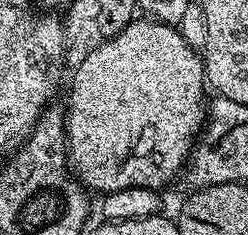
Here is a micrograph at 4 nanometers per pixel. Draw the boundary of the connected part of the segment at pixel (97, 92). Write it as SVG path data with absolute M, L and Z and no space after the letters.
M148 16L138 17L131 21L122 31L113 38L98 41L99 44L82 60L73 74L73 83L69 86L69 114L65 119L65 140L67 153L71 163L72 173L78 182L90 191L98 190L98 195L104 196L122 190L123 188L147 188L148 190L160 191L177 173L182 173L187 159L198 141L207 117L207 83L205 80L205 64L202 55L183 40L180 29L174 28L168 22L155 22Z

